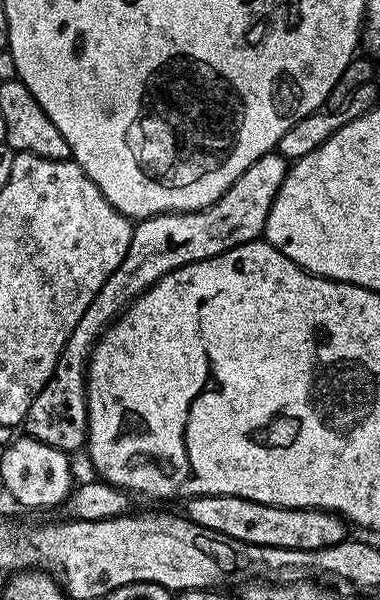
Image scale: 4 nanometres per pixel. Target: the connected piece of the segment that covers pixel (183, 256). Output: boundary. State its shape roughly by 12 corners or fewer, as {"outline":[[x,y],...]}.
{"outline":[[265,154],[215,204],[140,219],[23,423],[86,445],[97,339],[167,272],[256,242],[287,173]]}

